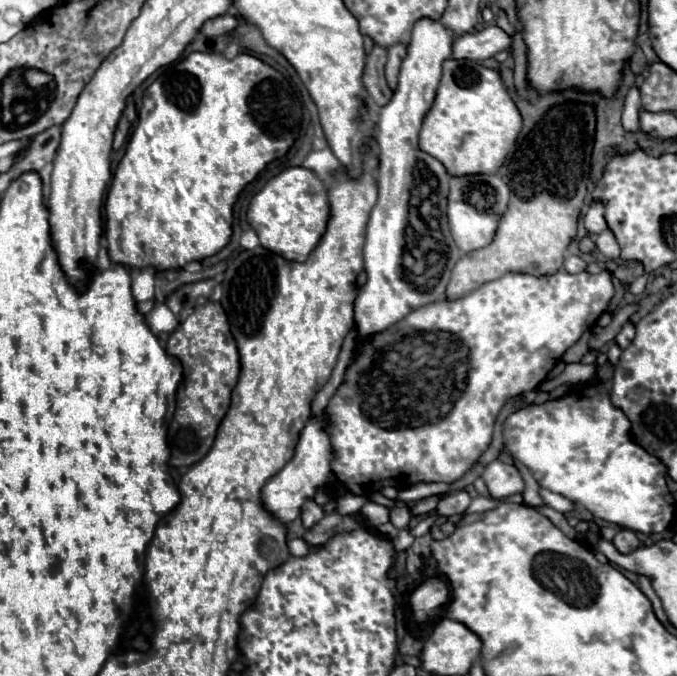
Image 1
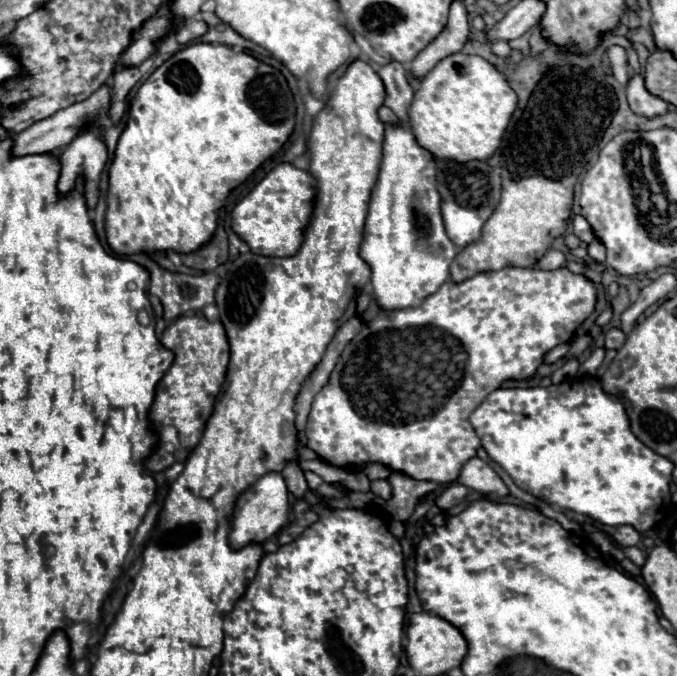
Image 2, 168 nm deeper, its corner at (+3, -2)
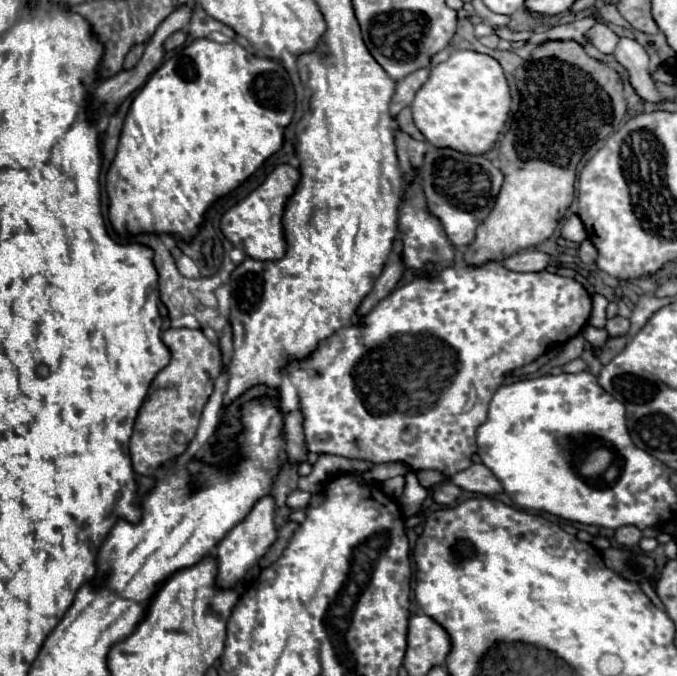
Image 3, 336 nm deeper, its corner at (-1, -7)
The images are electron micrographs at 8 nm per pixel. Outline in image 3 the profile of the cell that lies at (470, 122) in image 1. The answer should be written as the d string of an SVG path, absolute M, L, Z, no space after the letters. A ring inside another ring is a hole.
M460 51L434 65L426 83L412 101L416 127L432 145L460 149L462 153L486 153L496 143L510 109L510 89L500 63L478 51Z

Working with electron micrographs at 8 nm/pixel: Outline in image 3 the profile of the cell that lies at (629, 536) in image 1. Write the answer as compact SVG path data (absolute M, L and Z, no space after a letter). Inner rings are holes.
M626 525L626 527L618 527L616 533L614 533L614 539L620 543L620 545L626 545L626 547L636 547L638 541L642 539L642 531L634 525Z

